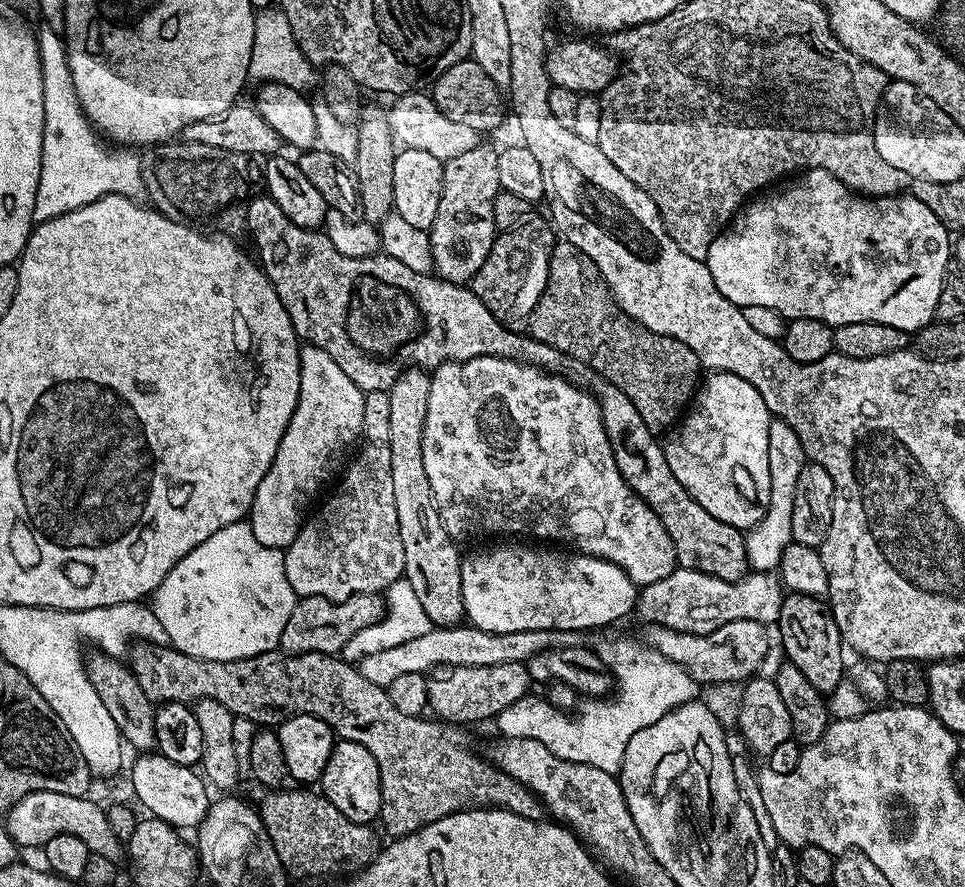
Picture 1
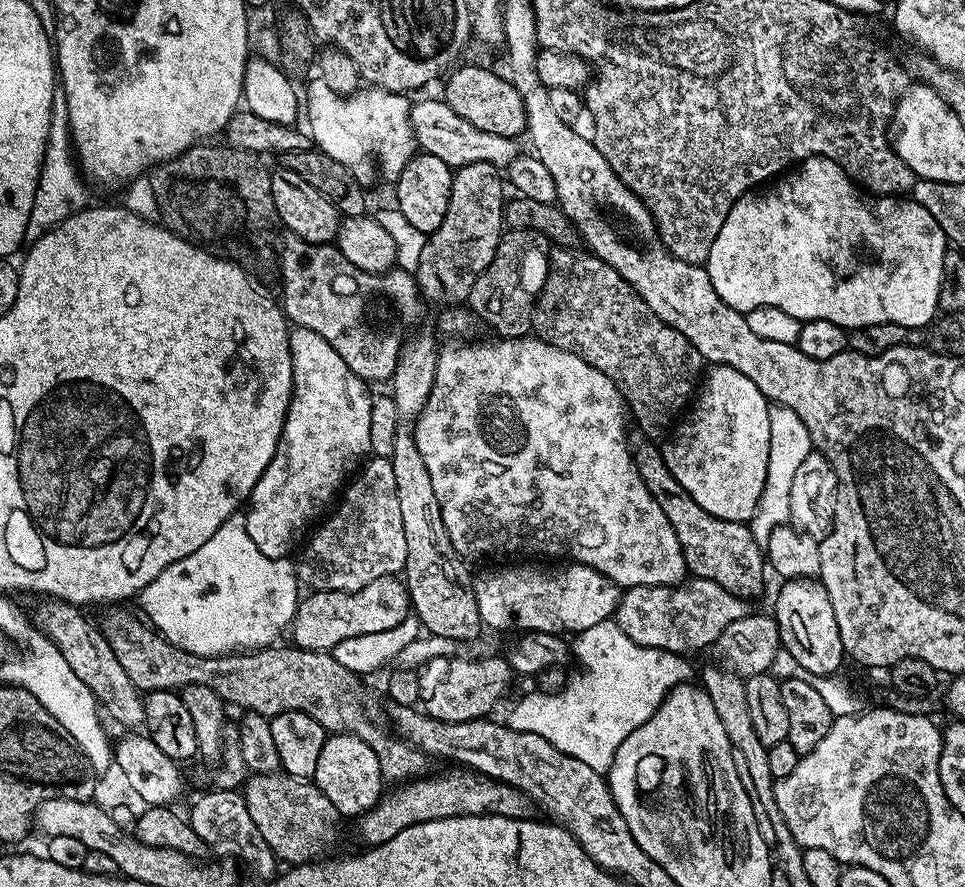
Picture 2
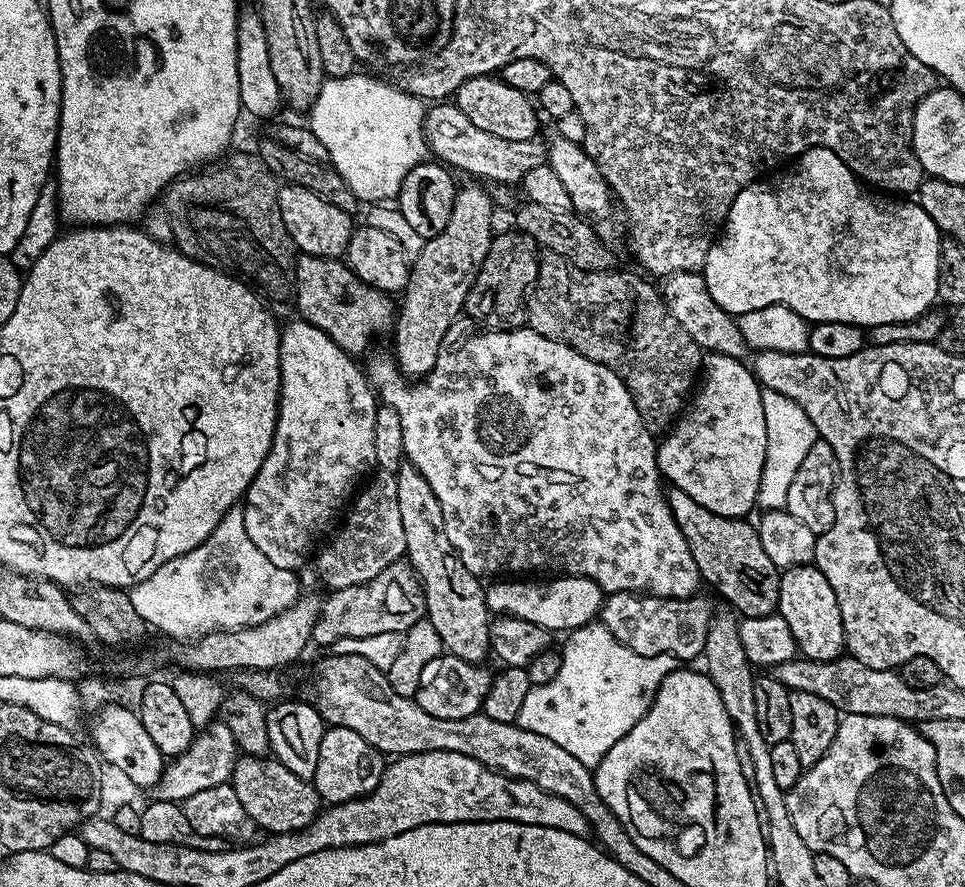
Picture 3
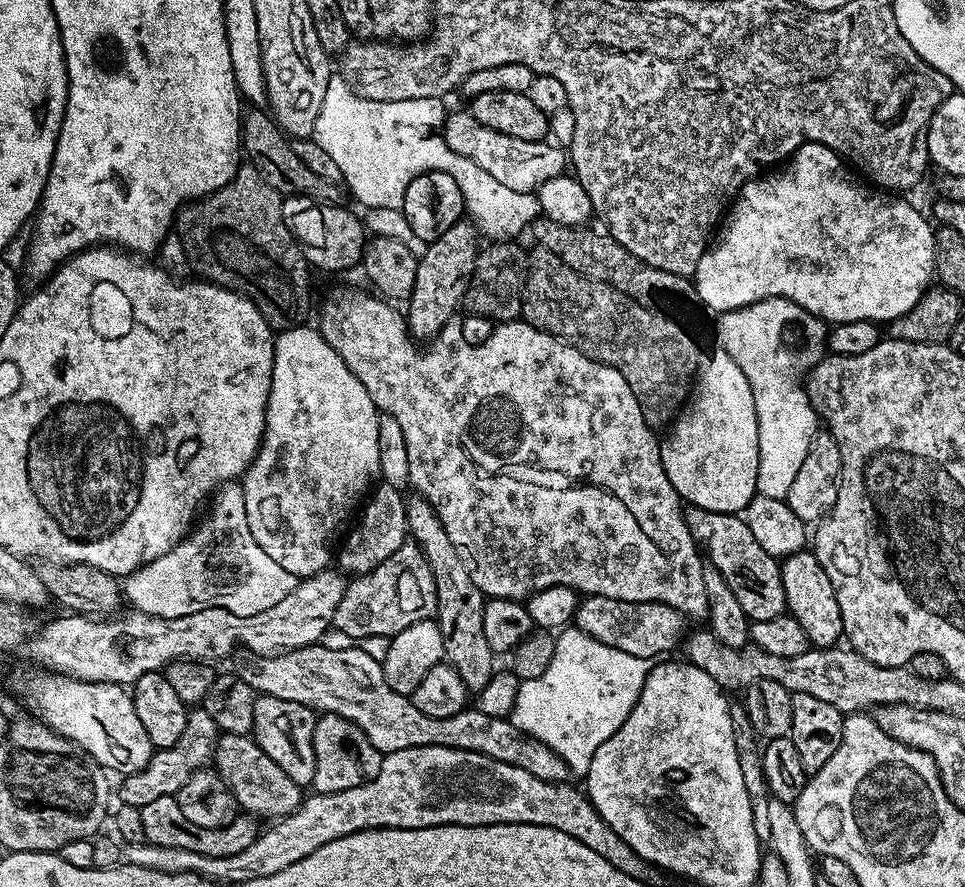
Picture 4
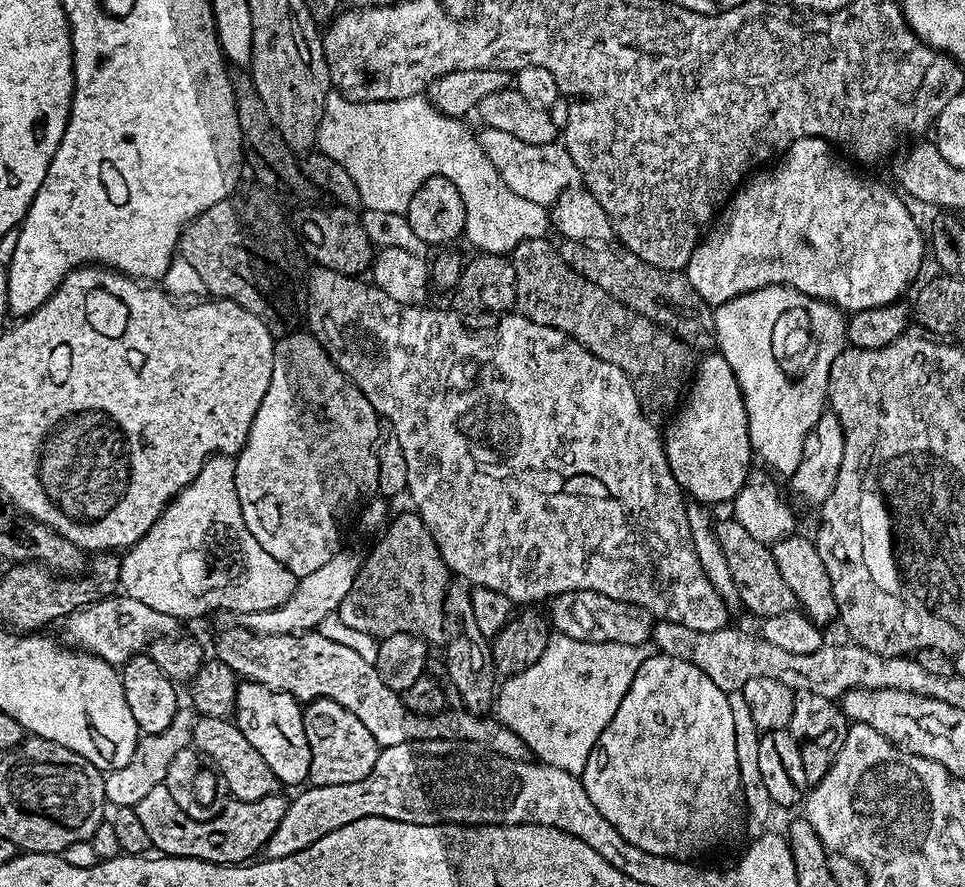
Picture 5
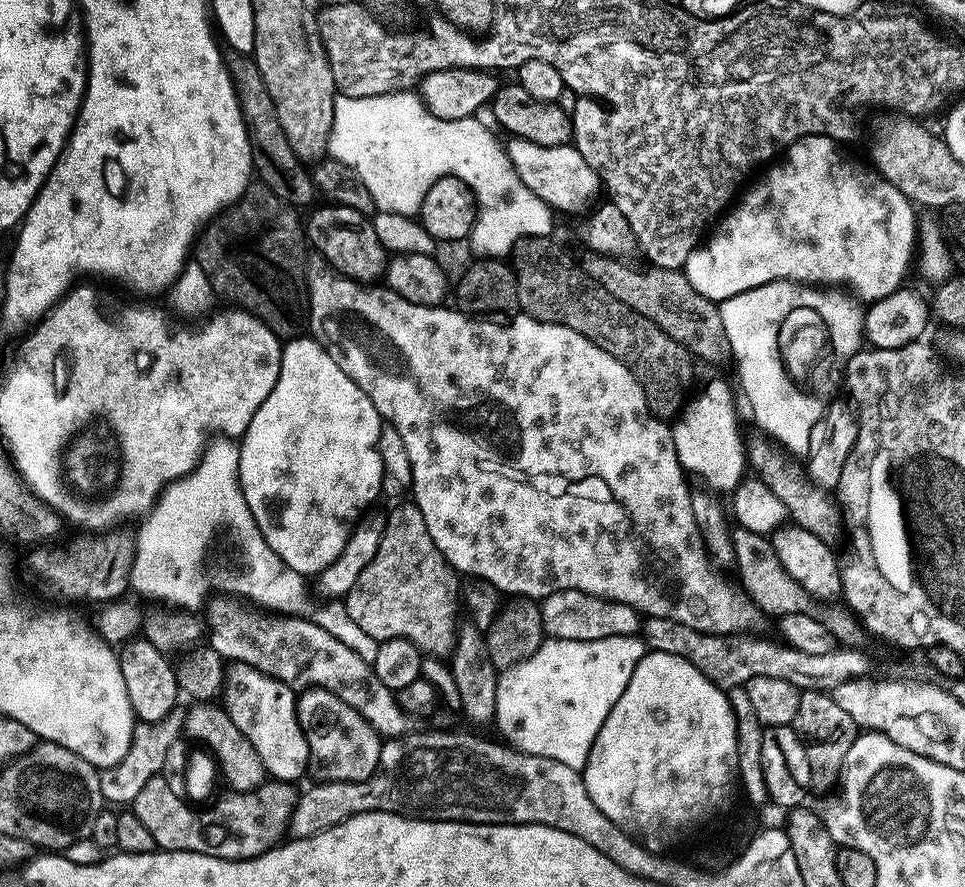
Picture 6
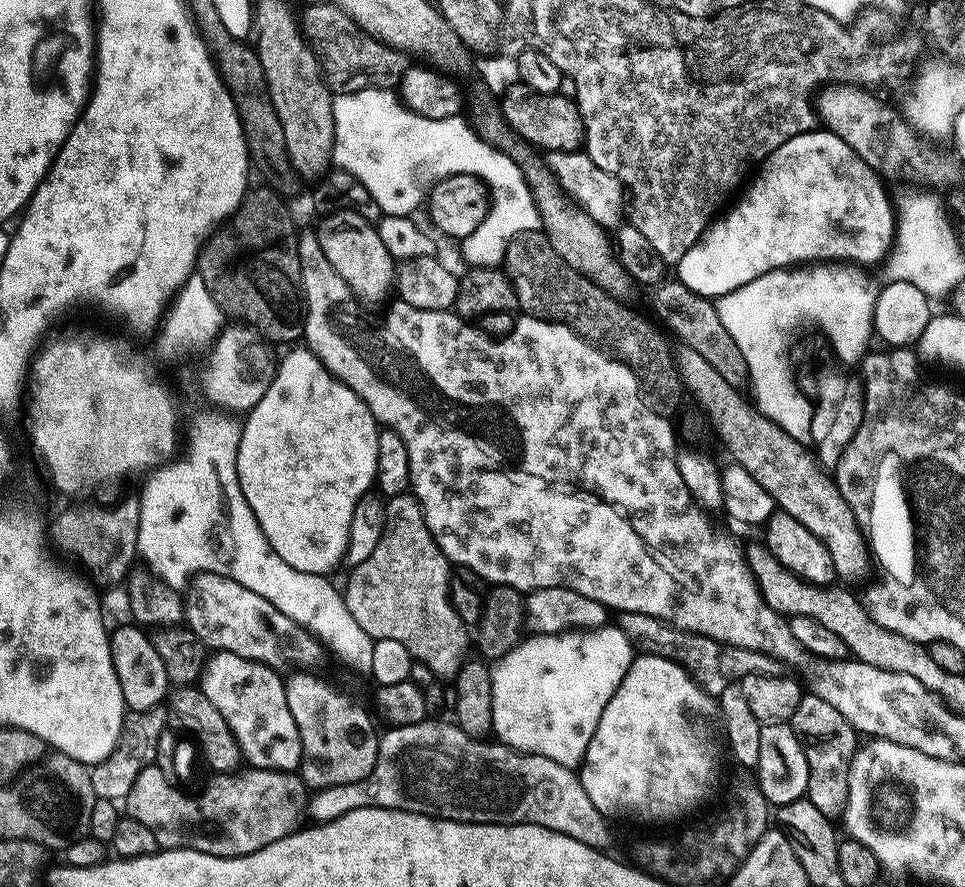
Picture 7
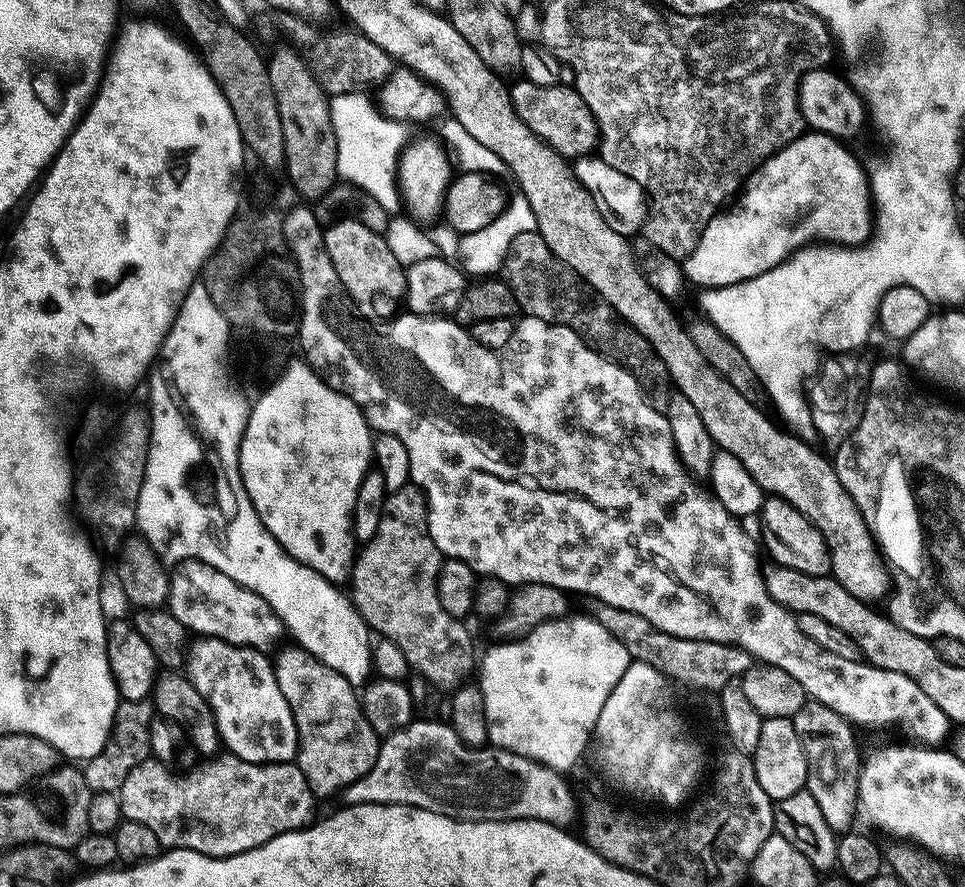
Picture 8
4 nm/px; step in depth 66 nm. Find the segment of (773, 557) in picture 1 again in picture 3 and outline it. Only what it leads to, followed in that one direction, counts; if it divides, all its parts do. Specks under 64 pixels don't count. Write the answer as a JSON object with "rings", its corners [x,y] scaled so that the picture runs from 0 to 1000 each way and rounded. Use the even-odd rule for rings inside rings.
{"rings":[[[790,441],[790,467],[794,467],[794,521],[783,566],[792,575],[813,574],[819,543],[848,495],[846,483],[839,476],[835,462],[831,462],[827,453],[815,449],[809,442]]]}

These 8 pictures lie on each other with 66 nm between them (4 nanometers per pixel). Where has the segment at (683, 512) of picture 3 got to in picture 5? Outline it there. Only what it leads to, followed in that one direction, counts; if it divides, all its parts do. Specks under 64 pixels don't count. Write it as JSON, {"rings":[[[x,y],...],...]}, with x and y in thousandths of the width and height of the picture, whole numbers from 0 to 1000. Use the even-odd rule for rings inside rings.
{"rings":[[[763,585],[746,586],[741,594],[770,684],[776,685],[784,697],[822,689],[827,681],[825,671],[815,658],[815,652],[810,652],[810,643],[806,643],[806,634],[802,634],[799,617],[781,607]]]}

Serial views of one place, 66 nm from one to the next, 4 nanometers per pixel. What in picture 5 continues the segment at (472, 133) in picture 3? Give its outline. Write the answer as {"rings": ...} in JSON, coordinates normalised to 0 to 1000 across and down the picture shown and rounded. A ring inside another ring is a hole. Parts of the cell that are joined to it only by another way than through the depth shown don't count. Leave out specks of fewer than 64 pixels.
{"rings":[[[503,143],[502,150],[496,150],[497,166],[502,168],[518,198],[534,218],[549,223],[565,232],[571,232],[589,212],[596,212],[602,206],[603,191],[592,177],[588,167],[579,161],[550,162],[541,160],[528,151],[515,144]]]}

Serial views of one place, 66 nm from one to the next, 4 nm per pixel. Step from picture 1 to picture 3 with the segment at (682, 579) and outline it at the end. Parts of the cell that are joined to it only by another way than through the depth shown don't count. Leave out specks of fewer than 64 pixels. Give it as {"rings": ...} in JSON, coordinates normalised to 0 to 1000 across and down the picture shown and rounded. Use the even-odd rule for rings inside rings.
{"rings":[[[634,667],[627,673],[620,697],[640,724],[659,737],[680,741],[690,736],[703,746],[717,746],[730,736],[733,710],[740,693],[740,685],[728,672],[722,670],[711,675],[690,675],[672,669]]]}

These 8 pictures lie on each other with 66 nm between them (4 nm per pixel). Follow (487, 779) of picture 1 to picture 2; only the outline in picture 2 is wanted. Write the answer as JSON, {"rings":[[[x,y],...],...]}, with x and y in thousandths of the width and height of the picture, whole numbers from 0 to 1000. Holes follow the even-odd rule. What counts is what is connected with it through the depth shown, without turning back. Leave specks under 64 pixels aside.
{"rings":[[[127,684],[117,685],[120,687],[108,694],[106,711],[110,724],[114,724],[114,733],[118,733],[118,742],[122,742],[122,746],[126,746],[126,755],[131,755],[131,760],[135,760],[135,769],[139,769],[139,773],[145,777],[146,781],[182,780],[195,773],[213,773],[222,778],[233,794],[241,799],[242,797],[251,798],[249,800],[254,804],[266,803],[281,809],[293,803],[315,803],[331,814],[336,820],[337,826],[361,825],[364,830],[375,832],[375,837],[379,837],[383,841],[383,846],[388,846],[388,850],[392,850],[394,874],[403,885],[421,884],[424,879],[432,878],[445,869],[446,853],[430,839],[426,839],[424,834],[418,834],[404,824],[399,799],[397,803],[393,791],[377,777],[377,771],[373,768],[376,766],[370,759],[359,755],[356,747],[351,743],[348,745],[344,735],[322,735],[319,731],[306,728],[297,728],[298,731],[279,728],[235,740],[206,740],[180,728],[148,698],[145,700],[135,691],[127,690],[124,687]]]}

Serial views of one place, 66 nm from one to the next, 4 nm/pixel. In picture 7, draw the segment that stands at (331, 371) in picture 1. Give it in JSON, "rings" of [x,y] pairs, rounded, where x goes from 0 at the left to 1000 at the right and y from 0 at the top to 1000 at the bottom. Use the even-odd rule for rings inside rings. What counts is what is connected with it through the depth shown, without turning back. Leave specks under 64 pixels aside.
{"rings":[[[307,390],[294,401],[294,407],[289,407],[286,422],[282,426],[282,434],[274,441],[272,449],[256,466],[252,475],[253,488],[247,507],[247,539],[251,548],[251,557],[263,575],[263,579],[269,590],[269,599],[279,609],[282,620],[288,627],[311,645],[326,645],[344,647],[361,625],[361,608],[363,607],[363,584],[367,584],[367,570],[371,570],[371,561],[375,561],[387,549],[390,540],[390,517],[392,516],[392,479],[390,472],[383,467],[379,453],[367,444],[354,430],[348,427],[337,415],[336,409],[328,404],[318,391]]]}

